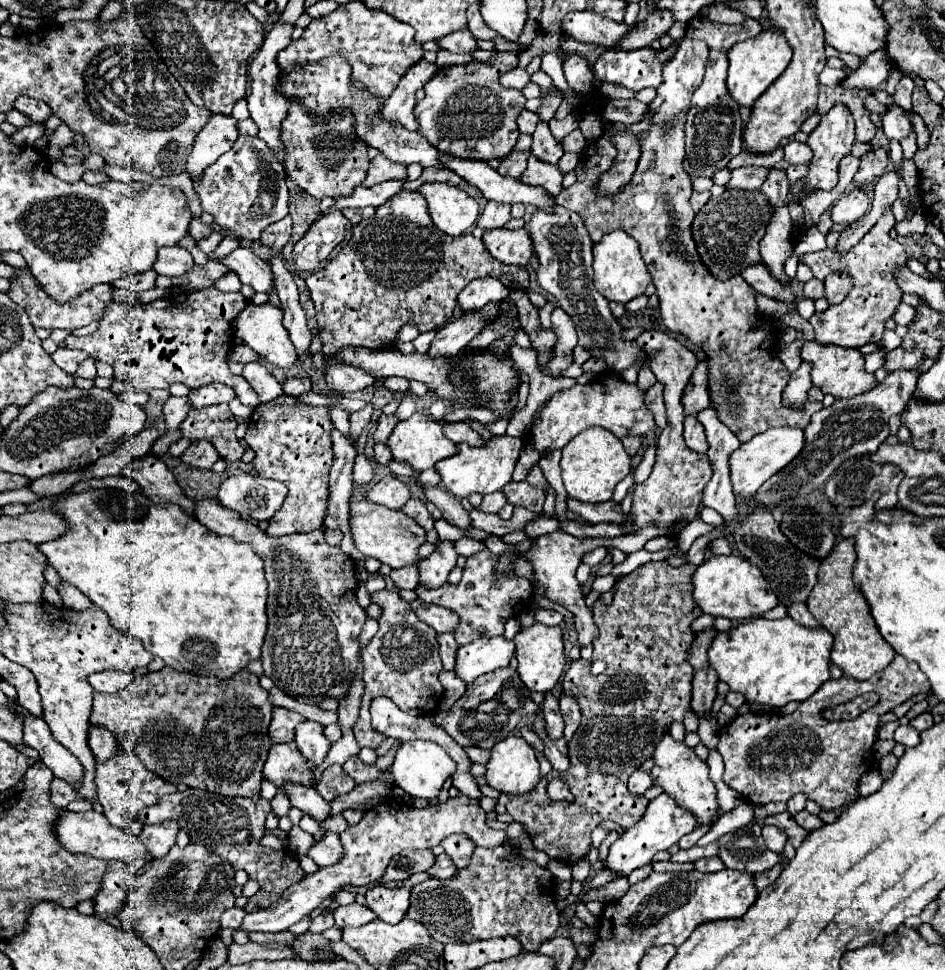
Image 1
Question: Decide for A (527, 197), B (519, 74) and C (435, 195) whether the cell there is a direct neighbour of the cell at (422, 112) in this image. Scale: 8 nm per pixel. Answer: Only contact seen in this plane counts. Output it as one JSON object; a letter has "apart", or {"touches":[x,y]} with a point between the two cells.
{"A":{"touches":[461,157]},"B":{"touches":[503,85]},"C":"apart"}

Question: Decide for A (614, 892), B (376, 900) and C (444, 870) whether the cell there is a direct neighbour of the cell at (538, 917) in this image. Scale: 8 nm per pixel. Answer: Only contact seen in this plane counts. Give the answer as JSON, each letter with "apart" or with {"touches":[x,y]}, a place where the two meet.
{"A":"apart","B":{"touches":[409,904]},"C":{"touches":[445,878]}}

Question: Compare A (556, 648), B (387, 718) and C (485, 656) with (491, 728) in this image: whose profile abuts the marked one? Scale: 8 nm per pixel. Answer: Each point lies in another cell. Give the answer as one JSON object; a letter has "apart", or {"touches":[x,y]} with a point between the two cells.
{"A":{"touches":[521,681]},"B":{"touches":[446,732]},"C":{"touches":[487,674]}}

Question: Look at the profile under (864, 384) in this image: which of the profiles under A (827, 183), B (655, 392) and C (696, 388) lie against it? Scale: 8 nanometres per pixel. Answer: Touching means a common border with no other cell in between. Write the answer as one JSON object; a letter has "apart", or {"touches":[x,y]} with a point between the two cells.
{"A":"apart","B":"apart","C":"apart"}

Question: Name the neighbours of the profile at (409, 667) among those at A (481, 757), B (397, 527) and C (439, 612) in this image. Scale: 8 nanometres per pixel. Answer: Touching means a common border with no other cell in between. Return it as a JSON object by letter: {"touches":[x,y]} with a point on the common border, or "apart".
{"A":"apart","B":"apart","C":{"touches":[422,620]}}

